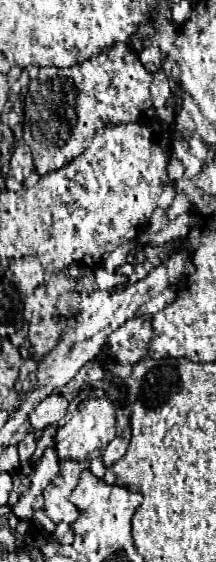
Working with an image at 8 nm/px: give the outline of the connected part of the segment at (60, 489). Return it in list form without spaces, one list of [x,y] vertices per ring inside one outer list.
[[[60,460],[60,476],[50,482],[42,496],[44,496],[44,512],[52,522],[74,522],[78,518],[78,510],[70,504],[70,494],[78,484],[80,478],[80,464],[70,460]]]

